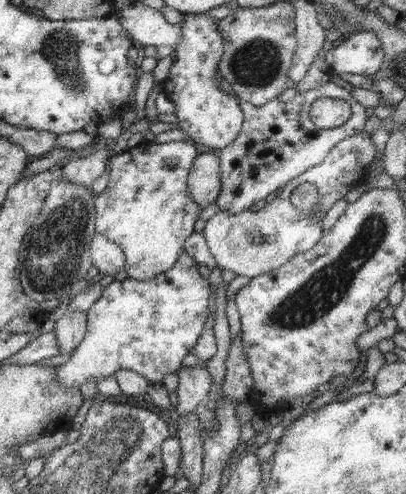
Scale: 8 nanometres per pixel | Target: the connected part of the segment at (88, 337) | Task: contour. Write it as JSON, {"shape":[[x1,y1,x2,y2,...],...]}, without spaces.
{"shape":[[182,253,175,266,165,273,157,274,154,279,138,281,127,278,115,280,103,287,101,298,86,314,88,325,84,339,73,351,70,359,56,368,56,380,64,386,80,387,89,378,99,380,120,370,134,370,151,383,162,382,167,374,173,374,182,367,183,358,191,353,205,328,205,322,210,315,210,285,209,279,201,276,198,264,193,258]]}

